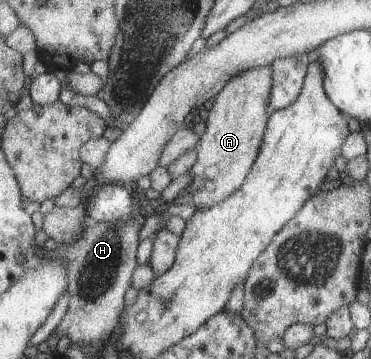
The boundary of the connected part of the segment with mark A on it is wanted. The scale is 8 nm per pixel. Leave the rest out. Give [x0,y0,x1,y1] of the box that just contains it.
[174,66,273,208]

